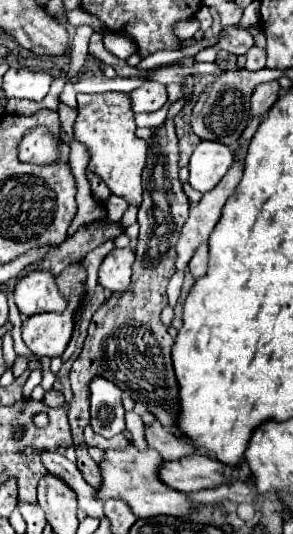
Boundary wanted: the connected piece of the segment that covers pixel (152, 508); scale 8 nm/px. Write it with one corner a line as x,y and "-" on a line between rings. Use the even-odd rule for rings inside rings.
128,444
128,448
124,450
106,450
102,462
98,464
100,474
102,474
102,484
96,488
96,492
100,494
100,500
120,498
128,502
136,518
150,518
150,516
160,516
160,514
168,514
168,516
188,514
190,510
188,494
168,490
168,486
164,486
158,480
160,462
162,458
160,454
156,454
156,450
150,450
150,448
138,450
134,444

